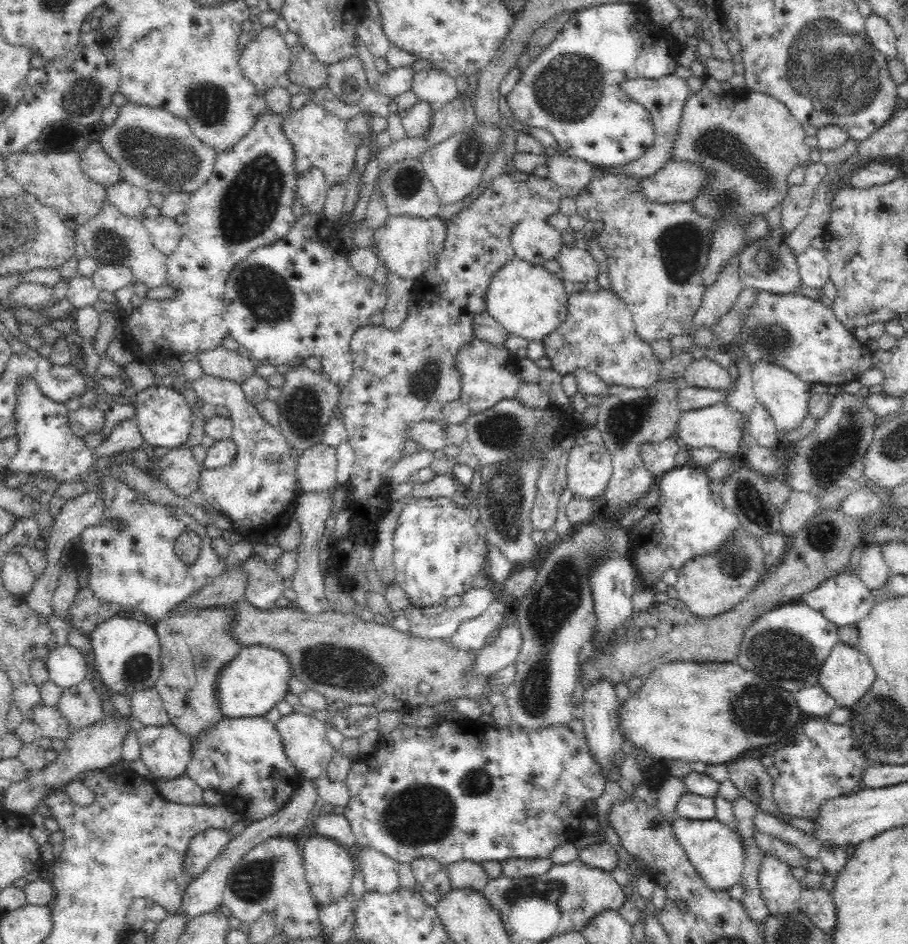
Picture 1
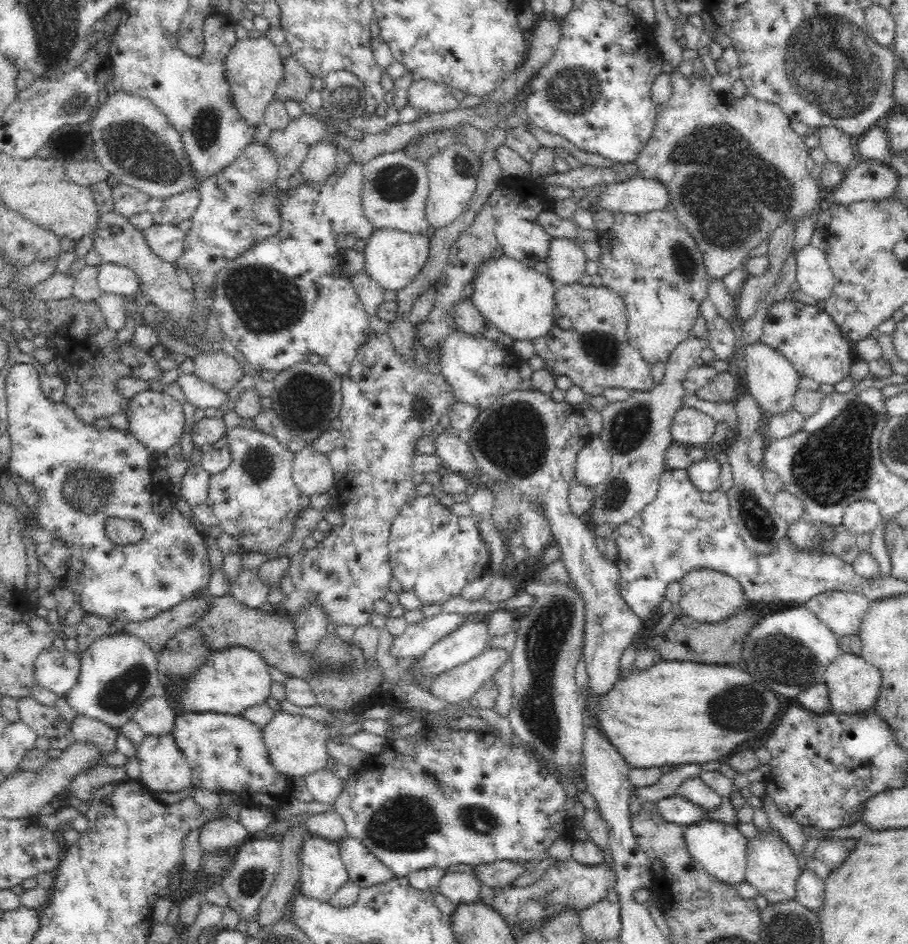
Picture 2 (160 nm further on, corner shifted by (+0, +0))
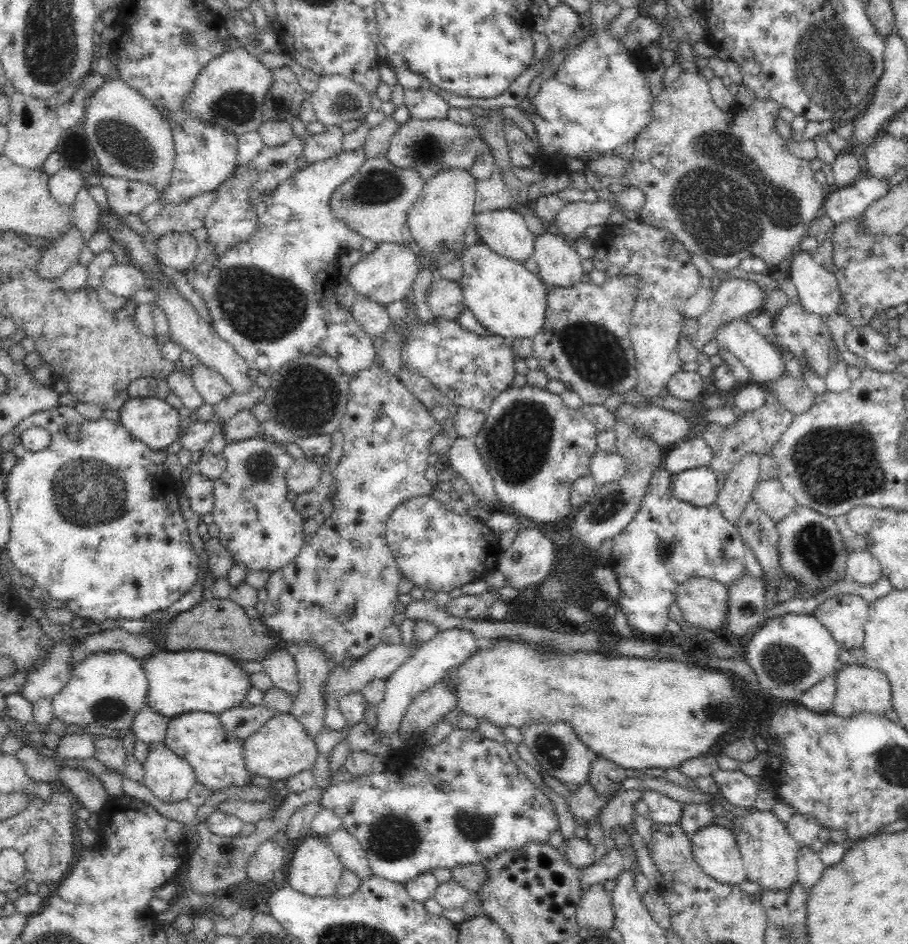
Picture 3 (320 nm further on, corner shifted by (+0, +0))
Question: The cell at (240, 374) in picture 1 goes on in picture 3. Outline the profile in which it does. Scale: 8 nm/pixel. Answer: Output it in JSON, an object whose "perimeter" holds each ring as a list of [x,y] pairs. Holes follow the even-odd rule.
{"perimeter":[[[201,363],[192,369],[190,376],[196,391],[202,397],[202,402],[206,404],[214,406],[232,393],[228,382],[216,370],[203,366]]]}

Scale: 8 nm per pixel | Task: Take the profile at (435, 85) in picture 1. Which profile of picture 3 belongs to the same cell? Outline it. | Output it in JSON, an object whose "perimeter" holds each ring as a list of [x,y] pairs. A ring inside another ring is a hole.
{"perimeter":[[[404,89],[404,105],[412,117],[420,119],[443,119],[449,104],[428,89]]]}

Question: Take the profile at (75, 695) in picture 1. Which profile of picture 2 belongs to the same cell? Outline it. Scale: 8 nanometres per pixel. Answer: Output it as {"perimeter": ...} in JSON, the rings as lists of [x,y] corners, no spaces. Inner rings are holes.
{"perimeter":[[[75,715],[70,734],[76,742],[92,743],[94,747],[98,747],[101,756],[117,750],[116,739],[119,732],[100,720]]]}

